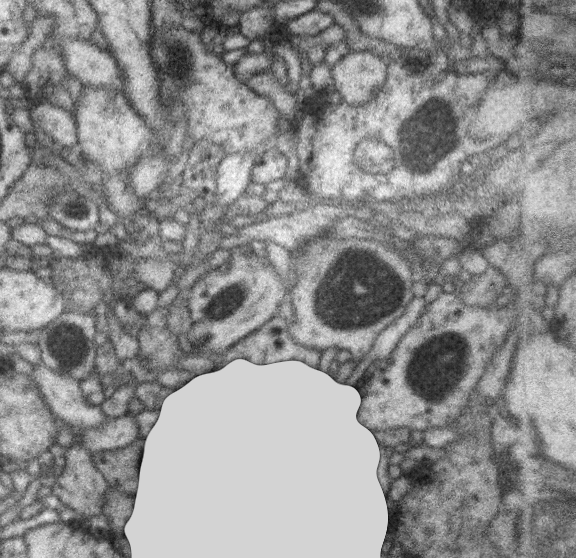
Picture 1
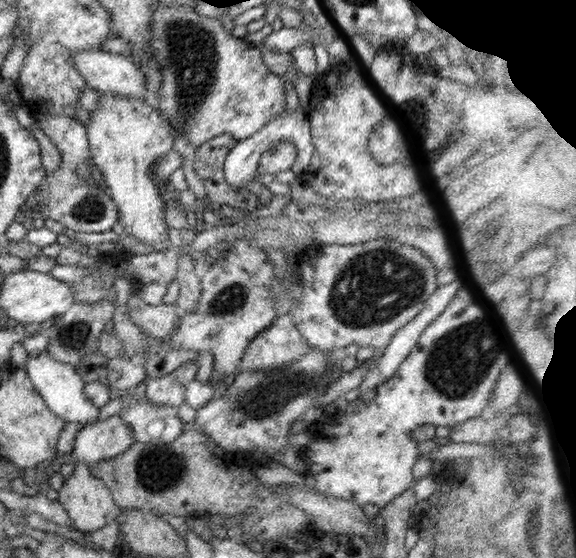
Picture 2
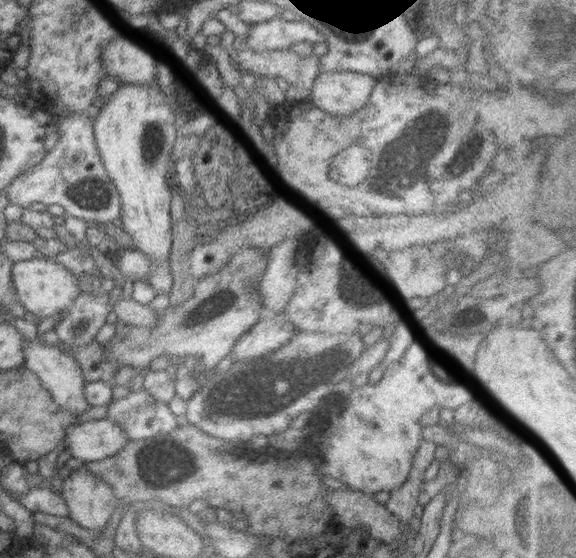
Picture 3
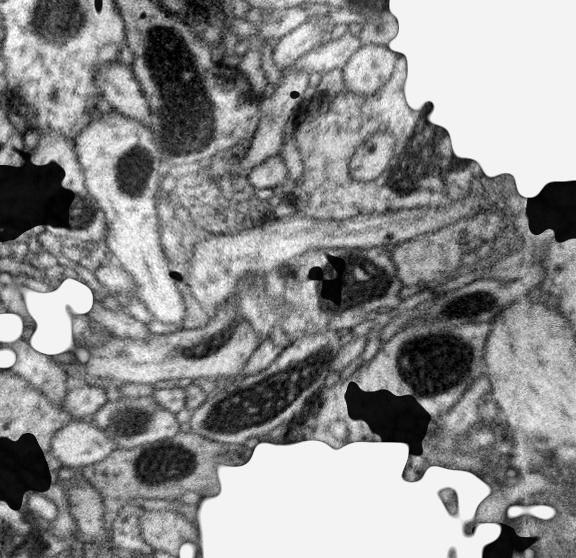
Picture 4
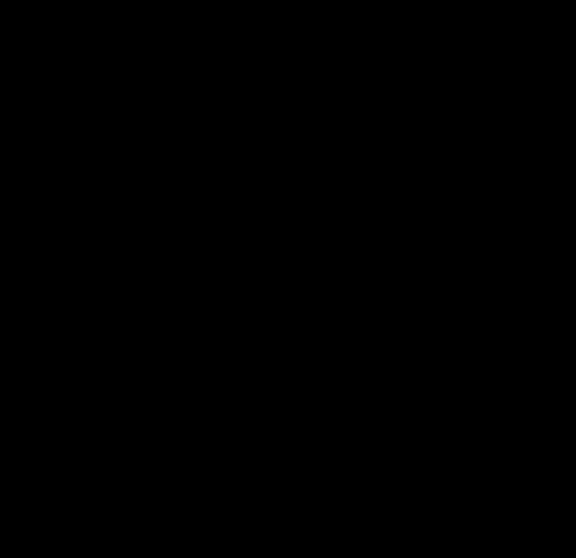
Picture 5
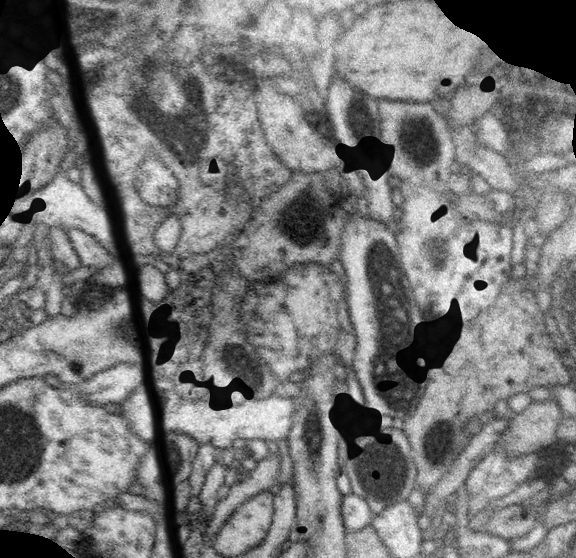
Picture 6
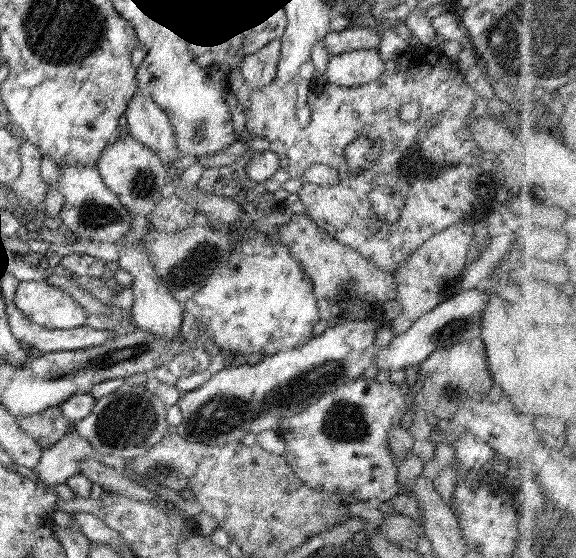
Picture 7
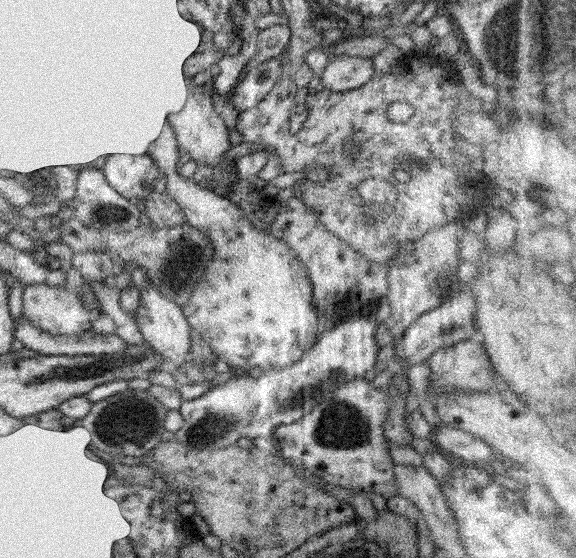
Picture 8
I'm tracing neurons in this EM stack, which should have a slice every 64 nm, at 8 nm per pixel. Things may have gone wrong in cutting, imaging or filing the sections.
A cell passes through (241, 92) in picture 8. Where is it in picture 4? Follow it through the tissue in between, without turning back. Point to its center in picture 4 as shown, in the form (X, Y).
(292, 47)

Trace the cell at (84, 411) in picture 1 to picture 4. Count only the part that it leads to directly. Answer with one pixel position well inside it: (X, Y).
(24, 357)

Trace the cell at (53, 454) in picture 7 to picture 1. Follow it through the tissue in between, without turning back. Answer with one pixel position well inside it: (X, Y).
(117, 432)

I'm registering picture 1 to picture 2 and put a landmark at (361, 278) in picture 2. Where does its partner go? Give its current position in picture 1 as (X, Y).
(346, 277)

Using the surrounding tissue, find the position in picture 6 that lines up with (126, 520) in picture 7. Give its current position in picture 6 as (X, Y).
(481, 489)

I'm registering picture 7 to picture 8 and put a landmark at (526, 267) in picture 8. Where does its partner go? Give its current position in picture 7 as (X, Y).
(526, 265)

